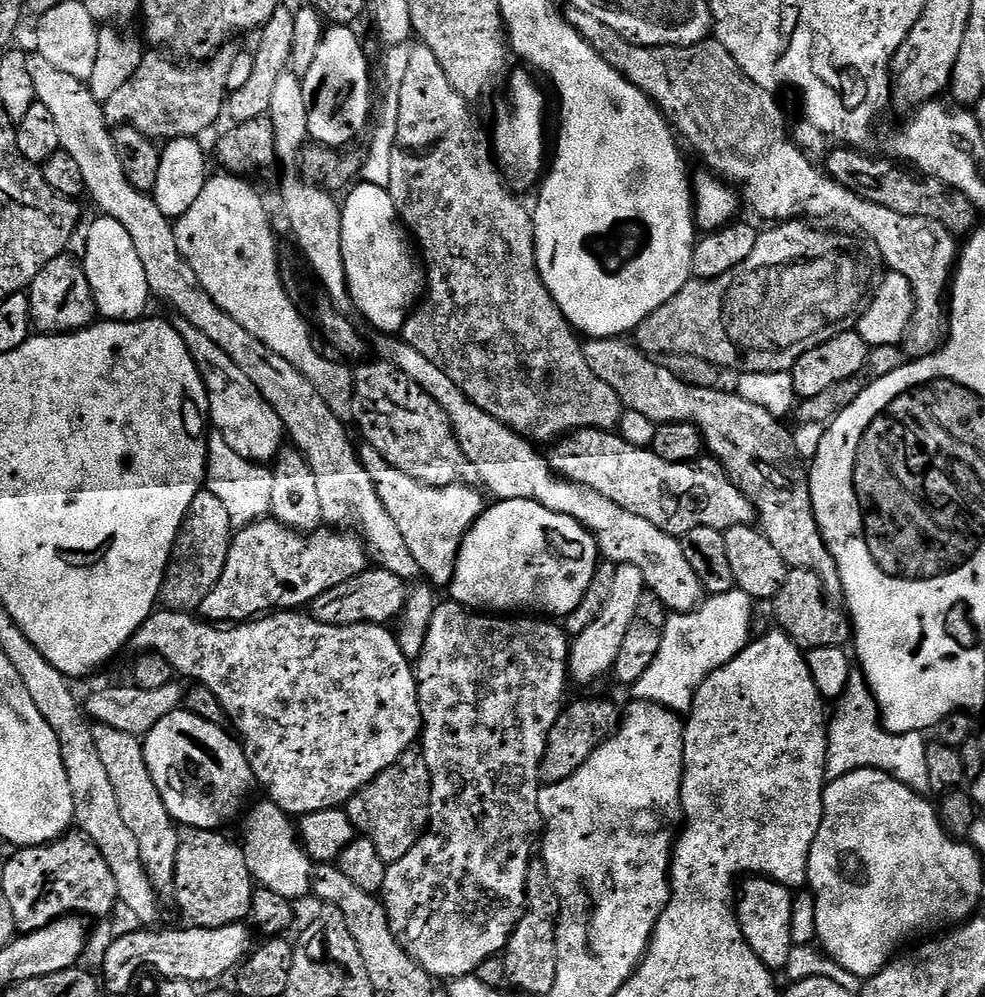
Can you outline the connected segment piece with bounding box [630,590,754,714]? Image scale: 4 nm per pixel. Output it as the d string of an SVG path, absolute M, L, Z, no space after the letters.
M733 590L717 596L709 595L701 600L700 607L695 608L693 612L669 615L662 634L662 646L658 646L658 654L654 662L650 662L650 670L646 670L646 674L642 674L642 678L638 678L638 682L631 685L630 692L633 692L633 697L636 700L645 700L669 708L677 714L691 712L698 686L702 686L702 682L711 672L726 666L726 662L730 662L748 647L750 643L748 631L752 628L752 608L754 601L745 592Z

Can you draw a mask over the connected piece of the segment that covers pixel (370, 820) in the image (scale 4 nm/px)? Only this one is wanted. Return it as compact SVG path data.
M410 750L394 762L374 782L370 782L358 794L349 798L346 811L357 833L374 842L378 854L382 854L387 865L398 862L424 835L428 827L430 802L432 801L432 779L426 766L423 751Z

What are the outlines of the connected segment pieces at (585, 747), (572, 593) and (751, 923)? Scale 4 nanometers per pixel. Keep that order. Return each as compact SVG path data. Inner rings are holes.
M576 700L571 704L572 701L561 711L548 735L546 754L540 763L540 778L544 784L557 784L570 778L570 774L582 767L590 754L616 731L622 719L621 709L616 709L608 700Z
M496 500L485 507L484 513L464 535L452 575L450 596L464 608L487 610L492 614L516 614L523 610L528 614L563 618L571 614L574 606L582 602L582 594L590 590L596 565L601 560L596 539L574 518L566 514L554 514L554 510L546 510L546 506L538 502Z
M749 875L738 888L736 917L750 950L758 954L761 962L773 970L787 969L794 947L790 934L790 918L794 918L793 889L767 876Z

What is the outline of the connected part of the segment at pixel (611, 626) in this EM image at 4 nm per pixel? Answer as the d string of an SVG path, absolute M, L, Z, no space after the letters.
M633 564L616 565L614 583L610 585L610 598L606 598L606 606L602 606L602 614L582 630L571 641L568 654L568 671L571 679L580 684L592 684L599 676L608 676L614 662L618 658L618 650L622 650L622 642L626 638L626 630L630 630L630 622L638 607L638 602L646 594L642 570Z

